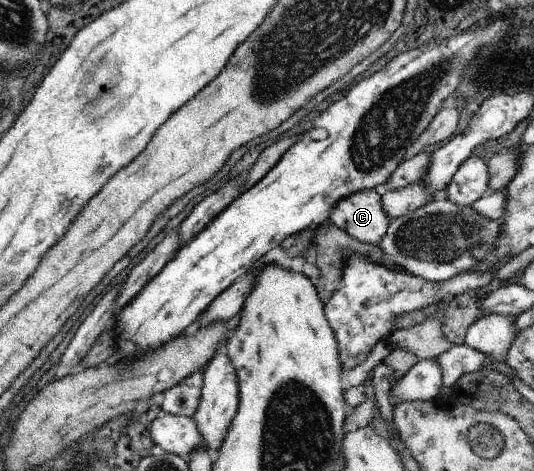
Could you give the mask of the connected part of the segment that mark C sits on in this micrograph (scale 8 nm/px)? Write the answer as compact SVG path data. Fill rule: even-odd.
M380 189L352 193L336 204L328 220L352 238L378 245L392 222L390 215L383 209L381 195Z

